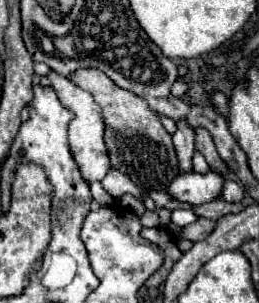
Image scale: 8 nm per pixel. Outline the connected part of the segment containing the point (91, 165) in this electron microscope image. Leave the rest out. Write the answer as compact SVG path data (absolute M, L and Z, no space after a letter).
M51 71L49 75L49 81L59 97L59 101L71 109L75 113L73 121L69 123L69 147L71 147L71 153L73 153L73 159L77 161L79 169L81 169L81 175L87 183L93 183L93 181L103 181L103 177L107 175L107 171L111 169L109 165L109 149L105 145L105 119L103 119L103 113L101 113L101 107L93 101L93 97L79 89L77 85L73 85L67 77Z

